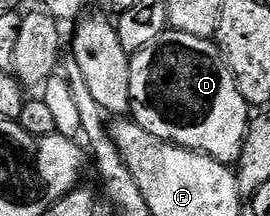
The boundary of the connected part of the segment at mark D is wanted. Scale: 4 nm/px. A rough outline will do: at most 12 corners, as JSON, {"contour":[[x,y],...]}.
{"contour":[[213,39],[130,56],[129,115],[234,166],[252,108]]}

